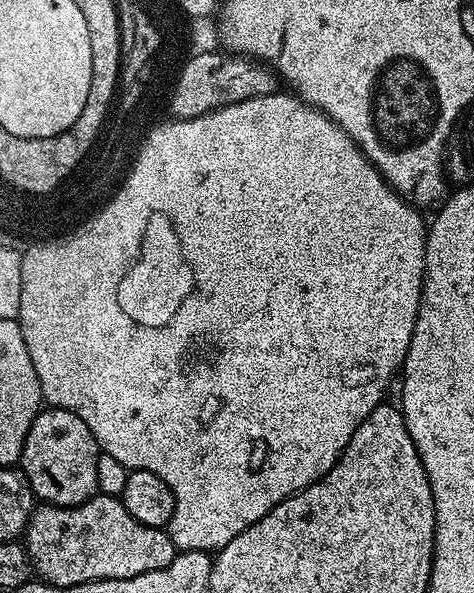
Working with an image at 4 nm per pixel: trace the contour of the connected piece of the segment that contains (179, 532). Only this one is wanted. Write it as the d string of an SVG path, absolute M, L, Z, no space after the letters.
M279 90L272 96L253 96L244 102L229 104L223 108L217 108L215 112L209 112L203 116L191 118L190 123L170 124L168 126L156 126L146 134L138 155L125 175L125 179L118 184L118 192L115 193L110 206L98 216L94 223L90 223L83 231L78 232L71 239L62 240L62 243L47 245L40 249L27 248L22 252L22 269L20 270L20 314L17 321L22 325L24 342L28 346L28 358L32 358L32 366L36 366L36 378L40 382L42 399L51 408L66 408L75 412L88 430L92 430L94 440L98 443L102 452L112 454L116 462L124 462L128 469L139 468L156 474L164 482L168 482L168 490L174 495L174 513L168 525L168 531L175 549L183 552L208 552L228 546L236 534L248 530L252 522L260 522L268 510L272 510L280 502L284 502L295 492L304 490L308 485L315 484L342 456L343 450L350 445L352 434L372 414L372 410L383 403L386 387L390 379L395 379L400 365L406 361L408 346L412 342L412 330L416 326L418 307L422 301L422 279L426 276L426 233L427 221L422 221L422 216L417 207L409 200L399 196L392 185L378 173L376 166L365 154L358 149L358 144L337 122L326 116L312 105L298 99L297 95L285 96L285 91Z

